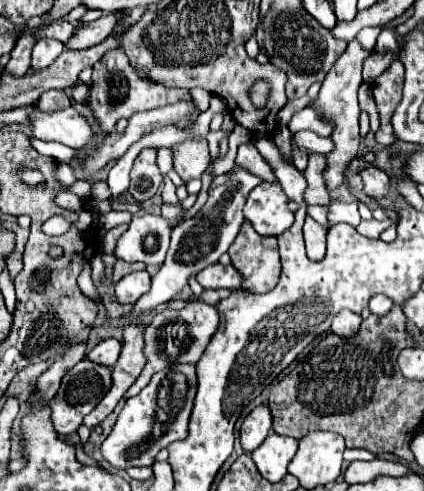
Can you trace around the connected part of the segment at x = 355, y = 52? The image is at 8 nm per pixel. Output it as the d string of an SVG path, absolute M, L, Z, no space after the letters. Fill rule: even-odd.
M351 40L347 50L343 52L343 56L339 56L339 60L335 62L335 66L331 68L331 72L327 74L325 82L321 84L321 92L319 98L313 102L313 106L327 114L333 122L335 122L335 130L333 130L333 142L335 142L335 150L331 154L327 154L327 164L329 168L325 170L325 182L329 190L335 190L337 186L343 184L345 180L345 170L349 166L349 162L357 156L359 150L359 104L357 104L357 88L361 86L363 78L361 78L361 70L363 70L363 60L367 60L367 56L371 56L375 52L373 50L365 50L357 40Z

